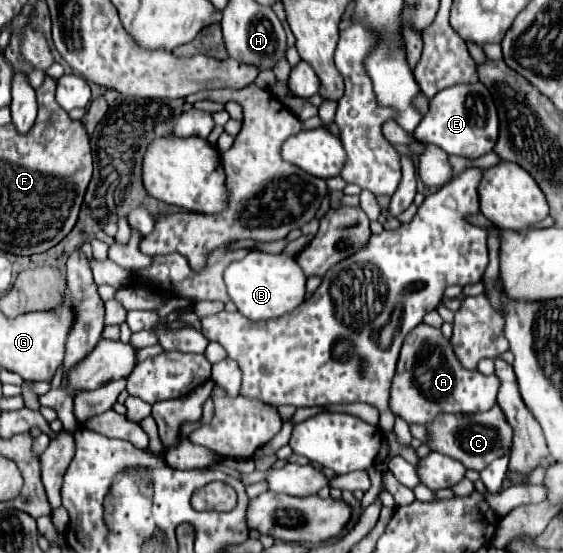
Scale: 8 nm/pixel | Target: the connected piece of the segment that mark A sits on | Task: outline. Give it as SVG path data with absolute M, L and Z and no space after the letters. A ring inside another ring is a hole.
M419 323L405 337L397 373L391 387L391 409L401 415L409 425L429 423L439 411L447 413L483 413L495 405L499 391L499 377L483 375L479 371L467 371L457 361L449 339L439 329Z

